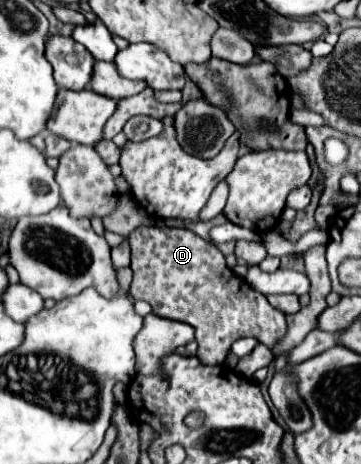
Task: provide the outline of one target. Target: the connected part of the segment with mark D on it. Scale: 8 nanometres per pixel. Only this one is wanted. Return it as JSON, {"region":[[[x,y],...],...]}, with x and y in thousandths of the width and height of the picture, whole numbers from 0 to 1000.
{"region":[[[391,487],[357,504],[363,530],[363,638],[418,655],[424,677],[501,690],[540,707],[551,737],[546,772],[568,784],[618,784],[640,741],[662,728],[695,724],[762,750],[789,724],[789,677],[762,668],[745,647],[701,625],[679,603],[651,595],[623,569],[623,552],[601,530],[568,522],[535,496],[468,487]]]}

